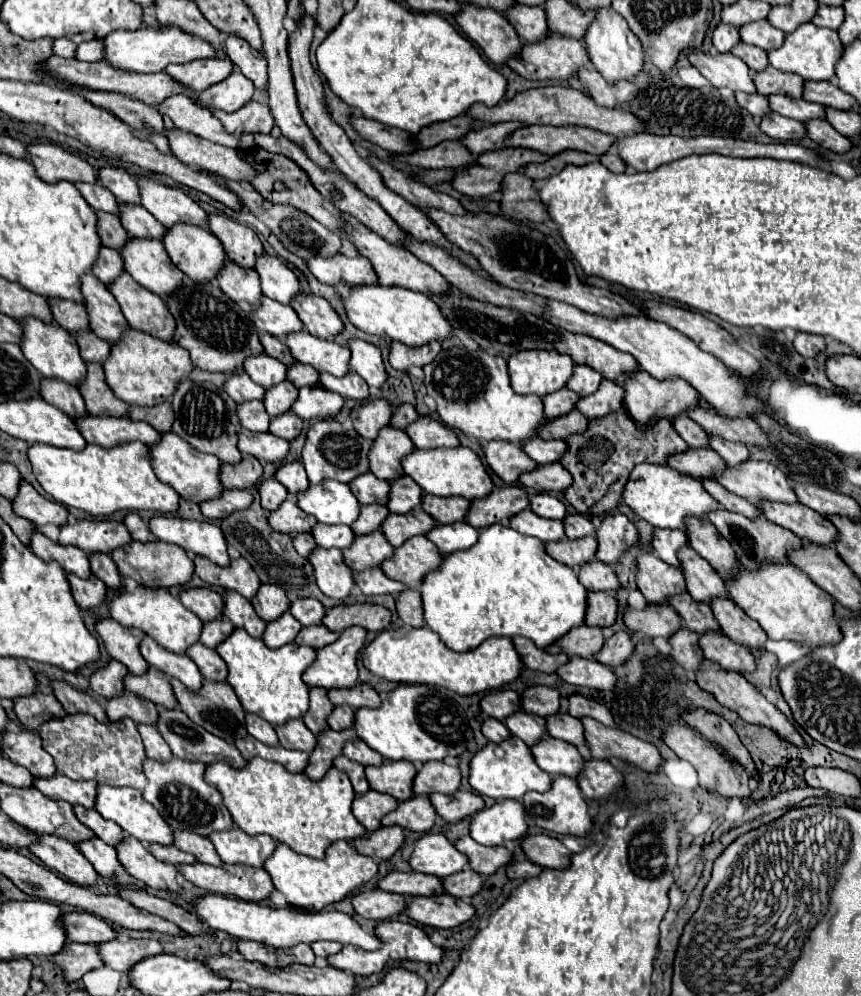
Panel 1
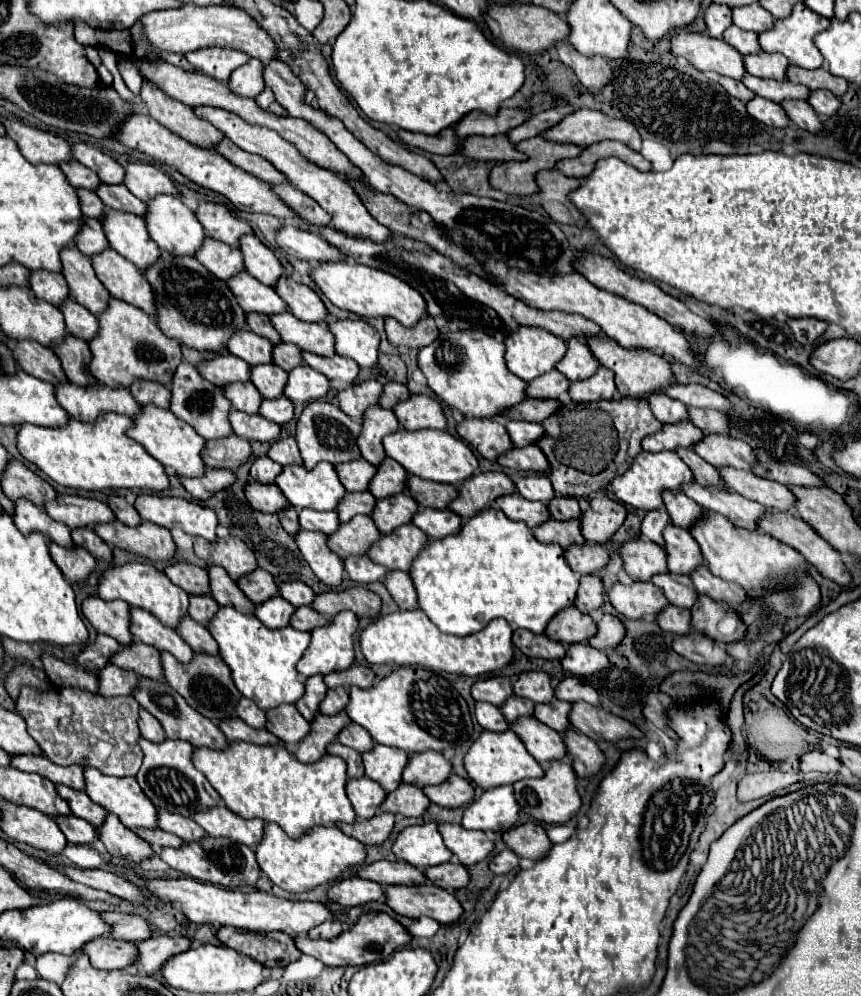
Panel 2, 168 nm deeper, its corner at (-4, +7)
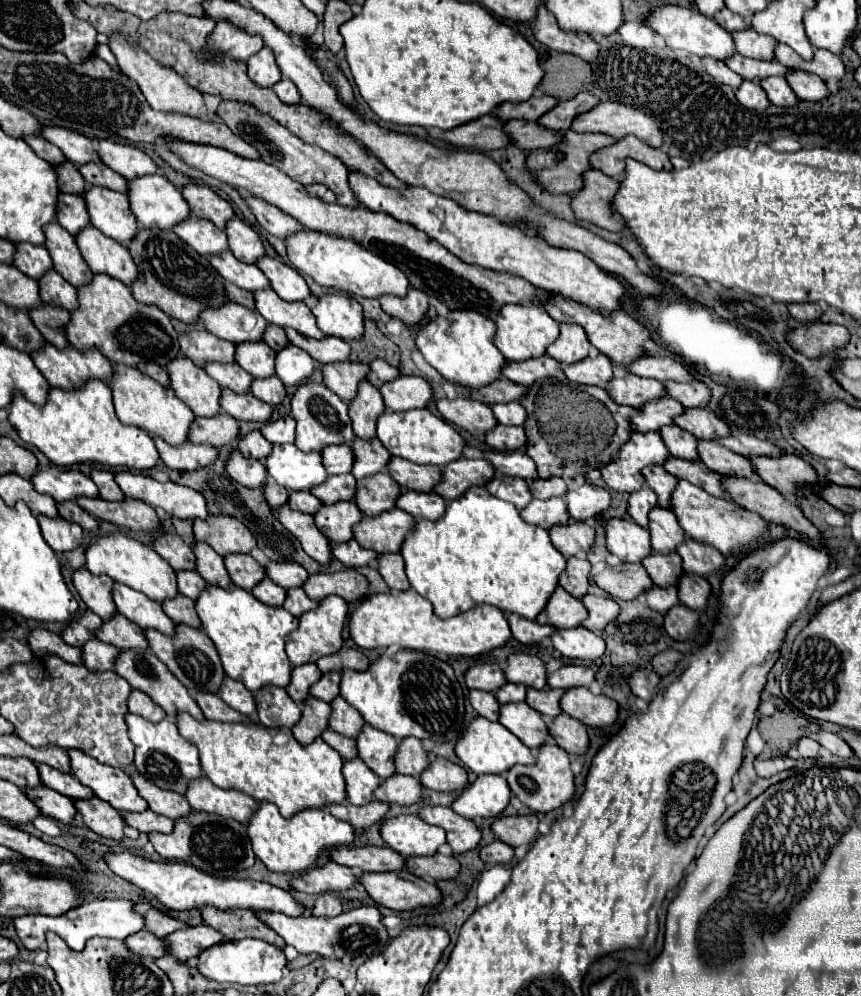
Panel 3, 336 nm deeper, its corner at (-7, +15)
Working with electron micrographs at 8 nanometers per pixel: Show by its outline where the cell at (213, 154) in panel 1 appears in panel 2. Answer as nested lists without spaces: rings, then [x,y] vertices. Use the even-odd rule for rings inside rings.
[[[145,81],[143,89],[141,89],[141,99],[147,105],[147,113],[157,123],[167,127],[177,137],[189,141],[191,145],[213,151],[221,143],[223,133],[219,133],[219,129],[215,129],[211,123],[195,117],[195,113],[189,105],[183,105],[183,103],[167,97],[155,85]]]

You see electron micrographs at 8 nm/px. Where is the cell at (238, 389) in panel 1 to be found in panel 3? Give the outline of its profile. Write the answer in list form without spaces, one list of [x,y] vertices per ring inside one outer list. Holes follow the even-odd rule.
[[[186,331],[178,337],[180,349],[186,357],[190,357],[196,365],[204,365],[206,361],[218,361],[218,363],[234,363],[234,349],[236,345],[230,341],[224,341],[220,337],[214,337],[208,331]]]

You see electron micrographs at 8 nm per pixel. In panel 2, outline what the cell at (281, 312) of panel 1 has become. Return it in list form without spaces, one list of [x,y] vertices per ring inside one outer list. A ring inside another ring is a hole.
[[[239,273],[239,277],[233,277],[229,285],[239,305],[243,305],[245,313],[277,315],[289,311],[287,303],[275,293],[273,287],[265,287],[263,283],[255,281],[255,277],[251,277],[249,273]]]

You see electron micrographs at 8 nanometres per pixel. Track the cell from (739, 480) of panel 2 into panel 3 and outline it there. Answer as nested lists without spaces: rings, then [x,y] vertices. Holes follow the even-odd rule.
[[[698,441],[698,457],[708,469],[712,469],[720,475],[750,477],[754,481],[760,479],[754,473],[754,467],[750,465],[750,461],[746,457],[726,449],[724,445],[718,445],[716,441]]]

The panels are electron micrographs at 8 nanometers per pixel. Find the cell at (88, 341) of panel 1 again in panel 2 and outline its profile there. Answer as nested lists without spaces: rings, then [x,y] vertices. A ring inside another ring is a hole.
[[[67,299],[61,307],[63,311],[63,317],[65,317],[65,325],[67,325],[67,331],[77,337],[77,339],[83,339],[83,341],[91,341],[97,331],[99,331],[99,323],[97,323],[97,317],[91,315],[85,307],[81,307],[77,301],[73,299]]]

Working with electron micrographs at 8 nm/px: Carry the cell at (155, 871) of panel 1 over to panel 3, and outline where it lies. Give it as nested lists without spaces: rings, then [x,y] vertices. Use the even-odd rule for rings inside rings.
[[[98,797],[92,799],[78,799],[74,801],[74,807],[78,811],[78,815],[82,817],[82,823],[86,827],[90,827],[94,833],[102,835],[102,837],[110,837],[110,839],[122,839],[124,837],[124,821],[122,815],[106,805],[104,801],[98,801]]]

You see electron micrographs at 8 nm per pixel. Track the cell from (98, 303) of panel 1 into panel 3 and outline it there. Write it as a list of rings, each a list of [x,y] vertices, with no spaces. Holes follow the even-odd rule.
[[[50,221],[48,225],[44,225],[44,235],[46,235],[46,249],[52,257],[54,269],[74,287],[80,287],[84,283],[88,283],[92,279],[92,271],[86,265],[86,261],[82,261],[76,241],[74,237],[62,229],[62,225],[58,225],[56,221]]]

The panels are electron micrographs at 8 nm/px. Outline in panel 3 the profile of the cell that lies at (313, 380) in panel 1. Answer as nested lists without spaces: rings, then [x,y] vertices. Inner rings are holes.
[[[268,325],[266,331],[264,331],[264,335],[262,335],[262,339],[264,339],[274,351],[282,349],[282,345],[288,345],[286,335],[284,335],[284,329],[278,327],[278,325]]]

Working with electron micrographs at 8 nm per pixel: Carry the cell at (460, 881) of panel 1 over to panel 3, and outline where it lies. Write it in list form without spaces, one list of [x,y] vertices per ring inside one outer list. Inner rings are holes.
[[[430,855],[430,857],[408,857],[404,867],[416,877],[430,879],[452,879],[460,871],[460,863],[454,857],[446,855]]]

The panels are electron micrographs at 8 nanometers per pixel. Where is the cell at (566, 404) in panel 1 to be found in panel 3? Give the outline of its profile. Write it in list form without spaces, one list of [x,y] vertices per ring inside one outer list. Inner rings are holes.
[[[540,355],[526,361],[506,361],[502,375],[518,385],[532,385],[538,379],[554,377],[558,367],[558,361],[554,361],[550,355]]]

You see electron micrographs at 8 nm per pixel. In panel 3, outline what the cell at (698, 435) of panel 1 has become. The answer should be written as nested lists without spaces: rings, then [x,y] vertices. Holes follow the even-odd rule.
[[[626,373],[622,379],[612,379],[604,389],[618,405],[628,405],[628,407],[640,407],[654,397],[666,395],[664,385],[660,381],[644,379],[630,373]]]

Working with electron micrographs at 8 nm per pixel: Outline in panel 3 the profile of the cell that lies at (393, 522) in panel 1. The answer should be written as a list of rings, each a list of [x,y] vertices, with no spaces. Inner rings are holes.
[[[384,471],[356,481],[354,503],[366,517],[376,517],[382,511],[396,507],[400,485]]]

